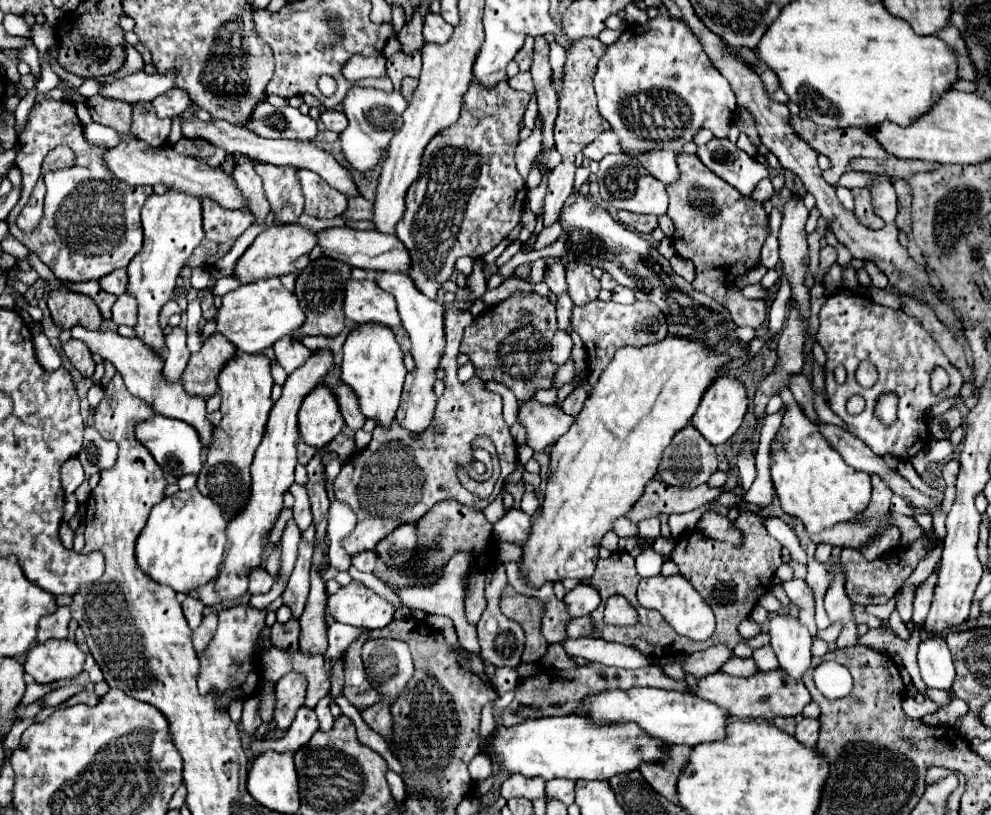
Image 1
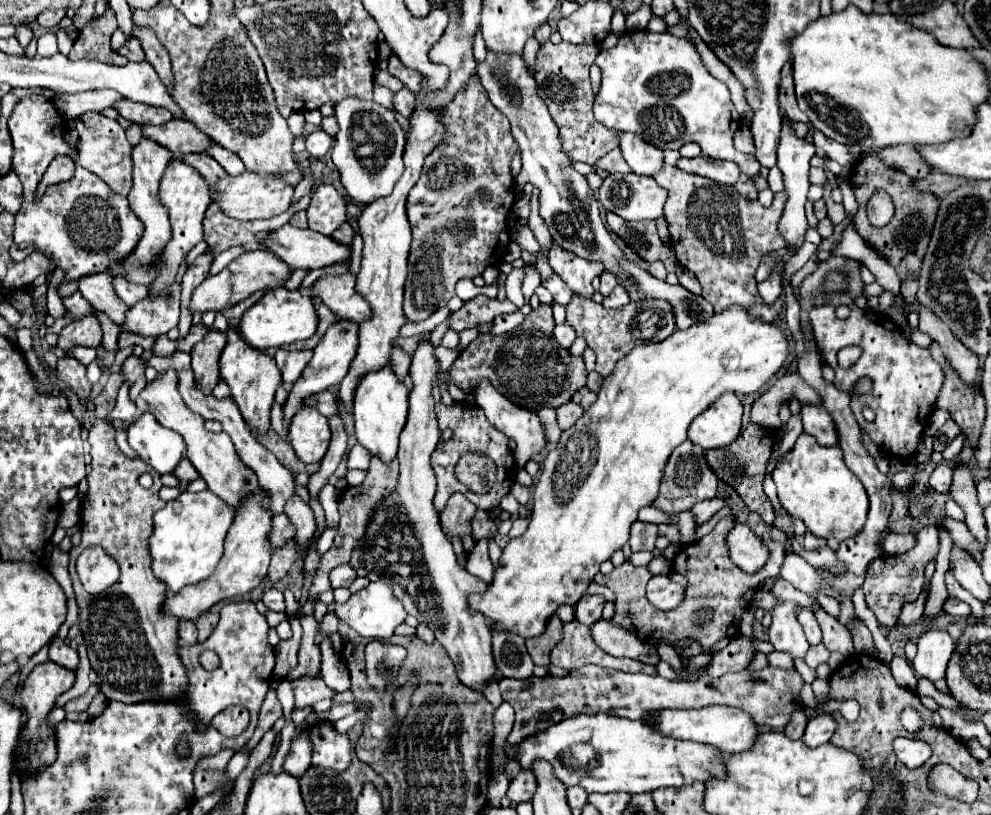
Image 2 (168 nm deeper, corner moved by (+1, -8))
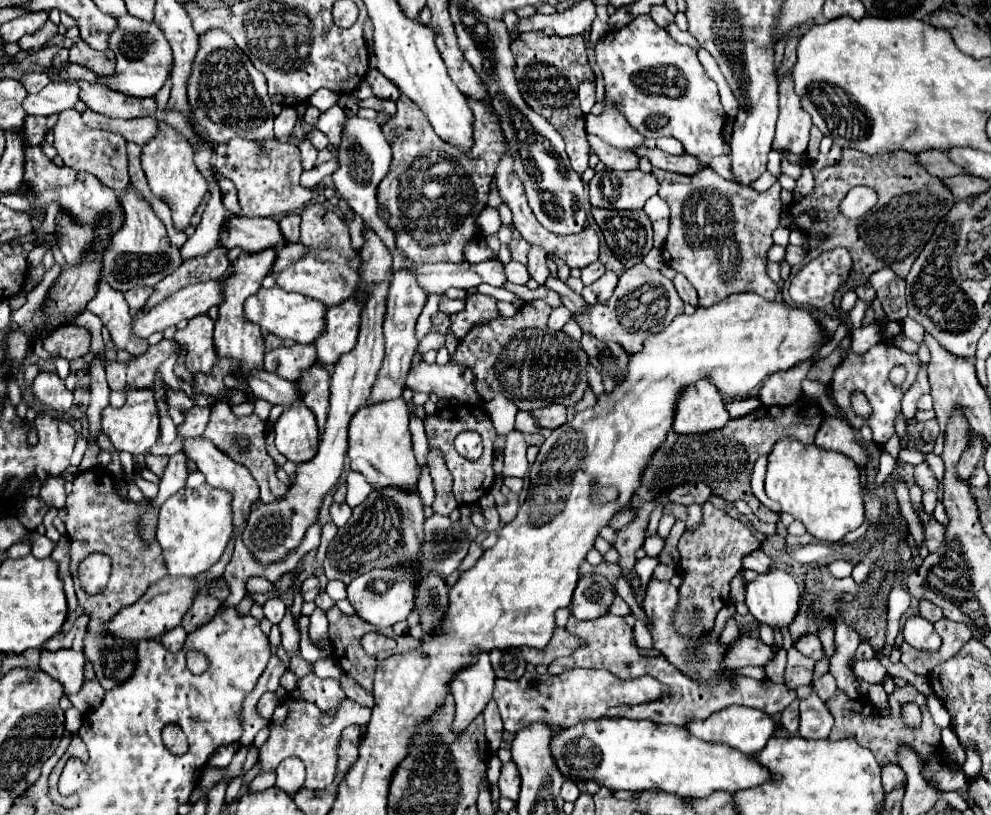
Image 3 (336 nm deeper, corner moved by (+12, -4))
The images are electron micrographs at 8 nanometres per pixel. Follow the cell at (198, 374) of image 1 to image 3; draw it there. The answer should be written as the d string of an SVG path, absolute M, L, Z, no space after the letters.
M204 314L190 318L188 326L184 330L178 330L174 336L176 342L188 348L186 368L192 374L210 372L218 360L216 350L212 348L212 332L214 332L214 322Z

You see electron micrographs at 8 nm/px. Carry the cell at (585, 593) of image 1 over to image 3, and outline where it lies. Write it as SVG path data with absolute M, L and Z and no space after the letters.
M594 572L582 574L570 606L572 616L576 620L596 620L598 616L604 616L608 612L614 596L616 592L604 576Z

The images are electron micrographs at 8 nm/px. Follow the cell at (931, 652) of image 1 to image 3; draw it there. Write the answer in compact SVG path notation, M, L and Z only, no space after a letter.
M910 616L910 618L906 620L906 624L904 624L902 634L904 634L904 640L906 640L910 646L918 648L918 650L934 652L934 650L938 650L940 644L942 644L942 642L940 642L940 636L938 636L936 630L934 630L934 626L932 626L926 618L922 618L922 616Z

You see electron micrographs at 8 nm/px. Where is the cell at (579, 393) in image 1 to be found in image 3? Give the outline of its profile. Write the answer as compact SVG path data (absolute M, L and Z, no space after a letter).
M552 404L540 410L532 410L532 416L536 418L538 428L560 428L566 422L566 408L562 404Z

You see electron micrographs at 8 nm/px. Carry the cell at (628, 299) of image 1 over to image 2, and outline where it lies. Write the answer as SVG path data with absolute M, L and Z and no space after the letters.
M617 286L617 288L603 300L603 306L605 306L605 308L623 308L623 306L627 306L627 304L629 304L629 296L627 296L625 288L621 288L621 286Z

